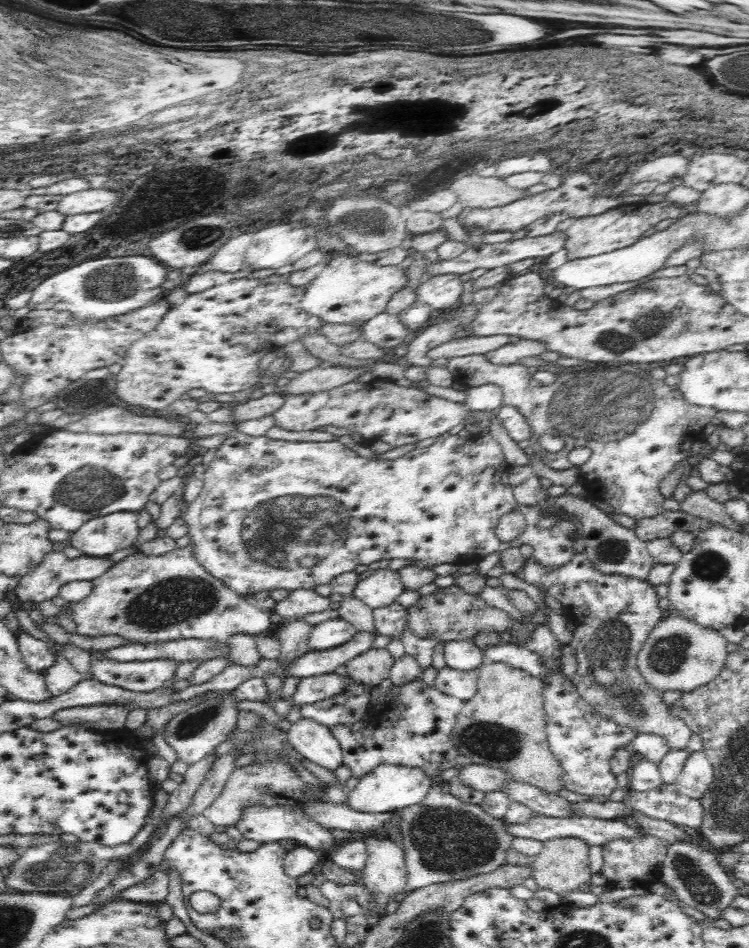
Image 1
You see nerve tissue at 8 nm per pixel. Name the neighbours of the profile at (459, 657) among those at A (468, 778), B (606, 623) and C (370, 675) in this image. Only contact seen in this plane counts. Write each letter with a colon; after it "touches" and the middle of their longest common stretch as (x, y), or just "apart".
A: apart
B: apart
C: apart

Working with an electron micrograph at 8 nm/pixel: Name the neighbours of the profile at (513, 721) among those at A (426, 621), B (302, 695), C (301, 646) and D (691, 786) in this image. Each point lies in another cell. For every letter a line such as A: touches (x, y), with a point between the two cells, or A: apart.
A: apart
B: apart
C: apart
D: apart

